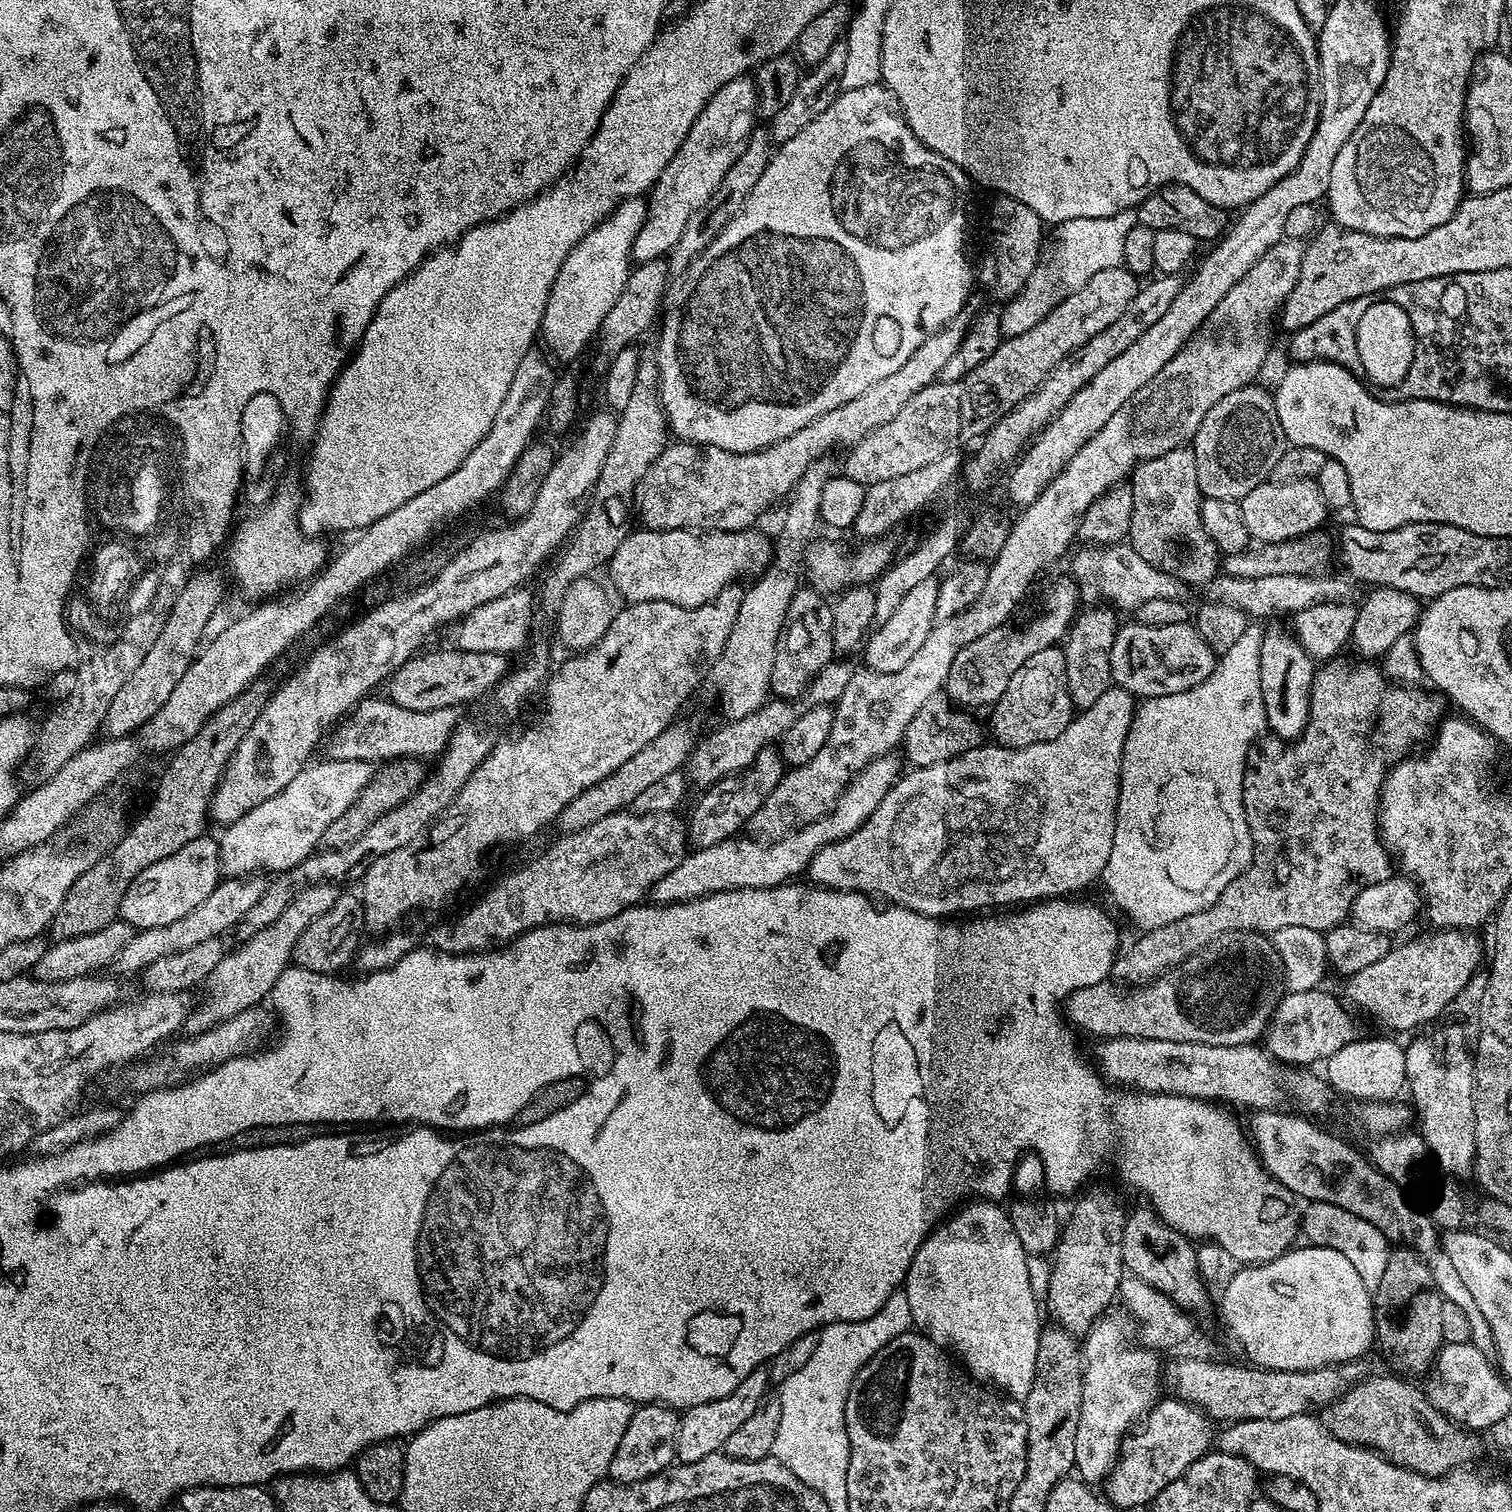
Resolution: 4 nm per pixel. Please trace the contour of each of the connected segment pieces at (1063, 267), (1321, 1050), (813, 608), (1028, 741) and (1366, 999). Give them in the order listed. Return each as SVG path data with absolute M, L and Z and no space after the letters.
M1128 209L1116 215L1110 215L1108 218L1074 218L1070 222L1057 225L1054 248L1058 252L1054 256L1054 264L1057 270L1056 276L1065 287L1065 291L1069 293L1080 289L1090 278L1094 278L1094 275L1098 274L1099 271L1121 267L1125 256L1126 237L1136 224L1138 222L1135 209Z
M1285 991L1281 995L1268 1024L1268 1031L1262 1037L1263 1047L1273 1060L1289 1066L1316 1066L1312 1064L1319 1060L1331 1061L1335 1052L1361 1039L1360 1024L1351 1016L1353 1013L1345 1007L1341 997L1331 996L1324 991Z
M811 586L797 587L794 598L790 602L790 610L786 610L786 622L780 631L780 637L774 650L774 666L770 670L770 692L773 697L789 702L795 696L803 697L808 691L808 683L815 678L825 666L834 659L832 648L832 604Z
M1053 646L1038 650L1038 654L1030 654L1030 658L1026 658L1026 662L1014 670L1010 686L1006 686L1002 698L998 698L991 712L991 739L1002 748L1025 748L1058 738L1074 715L1074 705L1068 693L1063 647Z
M1446 928L1431 933L1433 936L1420 936L1417 940L1408 940L1405 944L1389 947L1388 953L1374 966L1366 966L1366 970L1358 970L1353 976L1343 981L1344 992L1342 996L1353 1009L1361 1008L1369 1012L1378 1023L1392 1032L1408 1032L1411 1028L1420 1028L1431 1020L1436 1020L1444 1011L1447 1013L1452 1008L1452 1003L1457 994L1462 991L1462 986L1470 982L1475 972L1481 971L1480 959L1485 959L1486 948L1480 945L1477 933L1472 930L1459 928Z

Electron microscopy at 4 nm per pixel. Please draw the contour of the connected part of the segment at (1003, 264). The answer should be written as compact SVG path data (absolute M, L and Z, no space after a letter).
M999 195L990 208L990 236L982 260L978 262L978 280L1000 302L1007 302L1022 293L1025 284L1037 271L1042 246L1044 221L1025 203L1012 196Z

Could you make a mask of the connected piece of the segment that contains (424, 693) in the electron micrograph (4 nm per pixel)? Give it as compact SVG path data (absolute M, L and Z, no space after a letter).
M451 646L445 648L445 652L425 651L406 661L393 676L388 677L387 699L406 710L419 712L456 708L478 699L479 696L487 697L510 671L509 657L505 653L462 652Z

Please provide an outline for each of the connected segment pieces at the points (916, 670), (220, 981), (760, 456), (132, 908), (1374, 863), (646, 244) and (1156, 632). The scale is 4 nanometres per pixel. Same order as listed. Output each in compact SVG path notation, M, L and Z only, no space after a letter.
M1287 238L1280 240L1274 246L1270 246L1270 250L1266 250L1266 254L1262 254L1262 258L1258 258L1258 262L1254 262L1254 266L1250 266L1250 270L1244 278L1218 304L1214 307L1212 313L1209 314L1207 320L1207 327L1213 328L1213 332L1203 334L1197 334L1192 337L1191 340L1185 345L1180 352L1174 354L1174 358L1170 362L1166 363L1166 366L1162 370L1158 371L1158 374L1154 376L1142 389L1138 390L1136 394L1124 406L1119 407L1110 420L1106 422L1104 426L1092 438L1090 438L1076 454L1069 461L1065 462L1065 466L1062 471L1045 486L1044 489L1038 494L1034 502L1030 502L1022 508L1020 517L1015 518L1014 523L1011 525L1008 537L1006 538L1006 544L1003 546L1001 552L991 561L990 572L986 575L986 587L982 589L982 594L978 594L978 598L974 598L974 602L966 610L962 610L954 618L946 618L945 620L939 621L933 624L930 634L926 638L926 642L922 642L922 647L914 653L914 658L910 658L910 662L906 662L906 666L902 666L902 670L894 670L894 674L882 674L881 672L875 672L866 667L861 667L859 670L853 671L850 682L846 685L846 690L842 690L842 698L834 704L833 714L833 725L830 726L829 737L826 738L826 742L823 743L821 750L818 754L814 755L814 758L806 762L804 765L798 765L796 767L789 767L787 771L783 773L781 780L777 786L772 790L768 797L765 798L762 806L759 806L758 812L749 818L746 828L753 837L759 838L764 842L771 842L774 840L780 840L782 837L787 836L789 832L796 832L800 828L805 828L810 822L814 822L818 818L822 818L827 814L831 808L836 807L836 800L844 792L844 788L852 781L857 774L861 772L863 768L868 765L872 760L876 760L880 756L885 756L893 751L892 748L901 743L904 739L904 731L906 726L910 726L910 718L914 718L914 714L918 714L918 710L922 710L922 706L926 706L926 702L930 702L930 698L941 695L942 689L948 683L948 675L950 674L950 665L954 663L954 658L958 658L958 650L962 650L962 646L970 646L970 642L975 642L976 639L982 638L982 634L990 634L997 630L1003 629L1003 624L1011 618L1016 612L1016 607L1024 600L1024 595L1032 588L1032 583L1067 550L1068 547L1073 547L1072 539L1077 539L1080 531L1080 523L1082 518L1086 514L1086 510L1090 510L1090 506L1096 501L1102 494L1106 494L1109 490L1114 487L1123 485L1125 481L1131 477L1133 471L1135 471L1137 464L1141 464L1144 460L1150 458L1158 458L1162 454L1166 454L1170 450L1175 448L1182 448L1191 445L1192 439L1196 437L1196 431L1198 426L1202 426L1202 418L1206 418L1206 414L1210 414L1210 409L1214 406L1214 402L1222 402L1222 398L1226 398L1226 394L1230 394L1234 390L1251 385L1256 375L1264 368L1264 363L1268 360L1268 323L1273 323L1274 317L1283 309L1284 304L1288 300L1288 295L1294 290L1294 286L1298 282L1300 277L1300 271L1302 270L1302 258L1304 257L1304 246L1305 241L1302 240L1289 240Z
M332 882L303 888L293 895L290 906L286 906L286 910L282 910L280 917L274 918L270 926L258 930L249 940L243 941L239 945L241 948L236 948L233 952L231 949L225 954L222 962L214 966L206 981L206 989L208 988L209 994L212 995L212 1001L202 1005L201 1008L199 1005L188 1015L183 1031L188 1034L208 1031L216 1024L234 1018L239 1012L255 1009L261 1003L259 1000L263 996L264 999L271 997L272 987L293 963L292 950L302 930L306 930L306 926L310 926L314 918L326 914L330 906L334 906L334 902L342 895L341 889L336 888L339 887Z
M976 294L969 295L964 309L953 320L949 320L940 331L928 336L926 342L922 342L922 346L918 346L918 350L914 350L914 354L910 354L910 358L906 358L906 362L902 362L902 366L898 366L898 370L894 370L894 374L874 382L874 386L862 390L862 394L858 394L858 398L854 398L834 410L826 410L826 414L818 414L818 418L814 418L814 422L808 422L806 426L802 426L802 430L790 434L790 438L782 438L776 444L760 449L759 452L731 452L705 444L669 443L664 453L656 459L654 466L650 466L650 470L640 481L638 495L634 500L639 519L640 516L644 519L643 527L657 532L678 530L679 528L686 528L694 532L743 532L751 529L755 525L752 523L775 500L782 499L781 501L783 501L791 493L796 483L802 478L802 474L806 474L810 462L825 459L831 453L828 451L838 447L839 444L851 446L862 442L862 438L866 438L866 434L878 430L878 426L886 426L886 422L890 422L890 418L894 418L894 414L898 414L898 410L902 410L902 406L906 406L906 402L910 402L910 398L914 398L914 394L918 394L918 390L937 383L942 374L942 366L946 366L946 362L950 362L950 358L954 358L958 346L962 346L962 338L981 311L982 305L980 305L979 298L976 297Z
M205 834L194 842L186 842L186 846L170 854L170 858L162 858L162 862L154 862L154 866L142 870L122 898L119 919L136 930L167 926L209 898L222 879L220 845L210 836Z
M1333 658L1317 667L1316 677L1312 683L1312 693L1310 694L1310 714L1304 732L1300 737L1291 742L1275 738L1264 738L1248 753L1248 764L1244 768L1242 798L1246 810L1246 822L1250 826L1250 838L1252 839L1252 865L1238 878L1234 878L1234 882L1230 882L1230 886L1226 886L1226 890L1222 890L1222 894L1218 894L1218 902L1211 904L1205 912L1190 914L1186 918L1180 918L1178 922L1170 922L1166 926L1150 928L1140 934L1140 937L1136 940L1136 945L1125 956L1124 953L1117 955L1110 973L1113 981L1123 982L1128 986L1146 984L1149 980L1155 980L1157 976L1161 976L1169 968L1177 968L1186 957L1193 956L1194 953L1202 950L1212 940L1216 940L1219 936L1229 936L1232 932L1271 934L1282 930L1282 926L1310 926L1310 930L1327 933L1328 929L1339 928L1341 924L1349 919L1352 910L1352 899L1362 889L1371 884L1387 880L1389 876L1393 875L1394 860L1380 840L1378 827L1380 788L1384 785L1384 780L1388 776L1388 769L1409 755L1415 749L1412 748L1415 744L1421 743L1420 745L1423 745L1440 727L1446 716L1446 713L1444 713L1446 700L1443 695L1437 694L1435 691L1427 690L1428 692L1423 692L1420 686L1401 686L1399 683L1390 682L1388 676L1375 663L1359 662L1360 664L1351 664L1350 661L1342 659L1344 658Z
M747 75L726 82L726 86L708 99L698 118L694 118L682 146L678 146L674 158L670 158L666 170L662 170L656 185L650 190L646 200L648 216L634 238L633 261L652 260L672 251L686 222L710 202L710 194L718 190L722 178L726 178L726 170L730 170L730 166L738 162L742 150L746 150L748 137L757 127L756 120L756 86Z
M1139 622L1121 623L1116 630L1114 646L1110 650L1110 670L1115 685L1125 688L1136 698L1165 696L1166 694L1182 694L1182 690L1190 690L1198 686L1206 678L1210 678L1218 663L1217 653L1202 638L1202 634L1191 623L1178 626L1146 626Z

